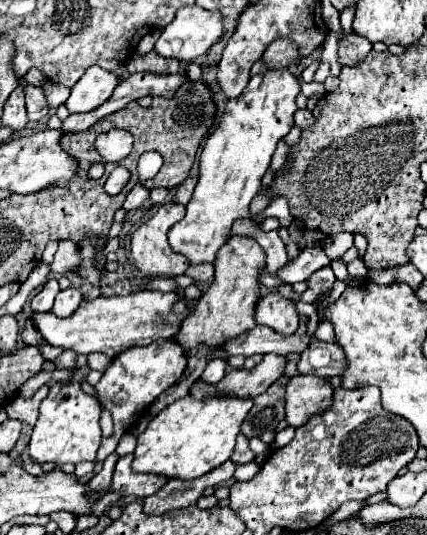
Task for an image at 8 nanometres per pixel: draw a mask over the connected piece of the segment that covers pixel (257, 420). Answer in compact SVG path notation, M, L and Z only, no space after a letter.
M283 377L281 381L275 381L263 395L253 399L253 409L249 411L247 419L241 425L241 433L251 439L253 435L261 433L265 429L265 421L269 423L269 429L275 429L281 419L285 419L285 399L283 399L283 387L289 377Z

